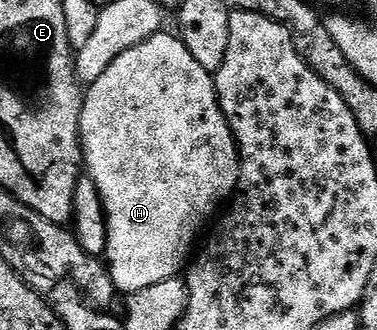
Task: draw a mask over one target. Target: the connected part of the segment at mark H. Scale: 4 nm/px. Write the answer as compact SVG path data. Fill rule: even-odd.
M160 33L149 37L145 41L141 41L141 45L133 45L133 49L121 53L121 57L117 57L117 61L113 61L113 65L109 65L109 69L105 69L105 73L101 73L101 77L97 77L97 81L86 88L83 97L83 112L79 122L79 139L83 143L85 171L97 185L97 193L101 193L101 201L107 214L105 266L111 275L116 292L123 294L124 291L124 296L127 297L136 295L141 289L161 285L161 281L176 278L188 266L189 260L204 234L203 226L207 222L210 224L216 218L220 208L236 194L239 185L239 147L235 144L235 138L230 125L227 124L226 117L223 116L223 110L215 92L212 72L201 69L201 65L197 65L193 53L189 53L189 49L185 49L178 34L167 34Z

